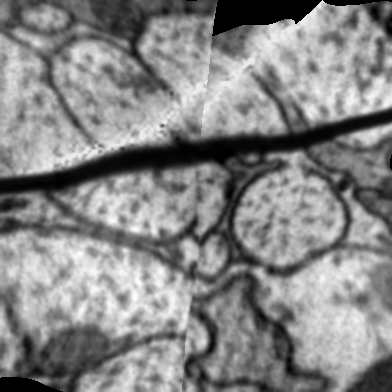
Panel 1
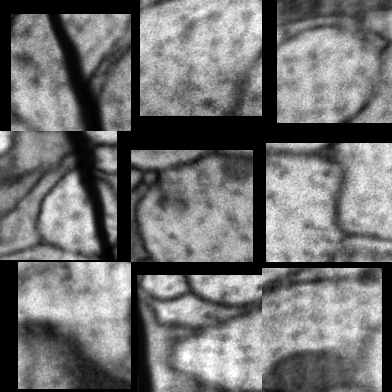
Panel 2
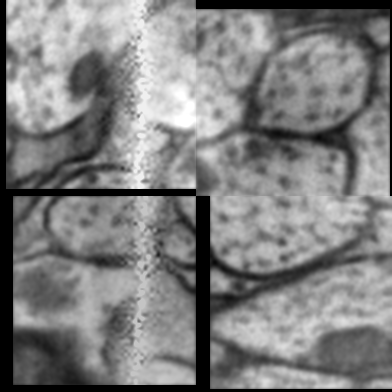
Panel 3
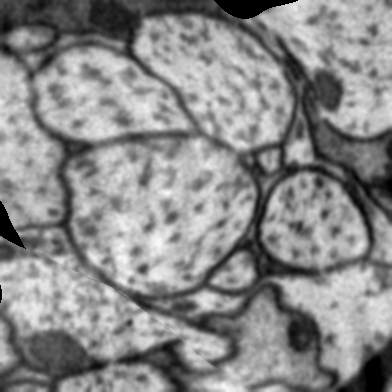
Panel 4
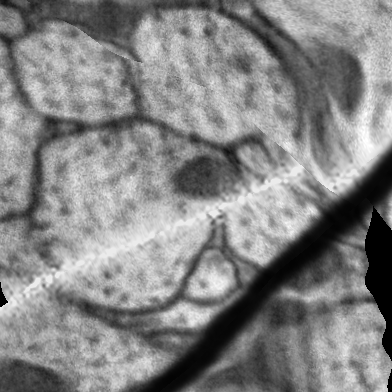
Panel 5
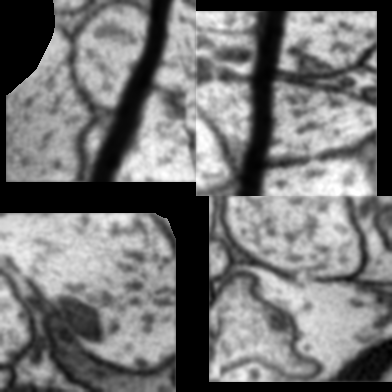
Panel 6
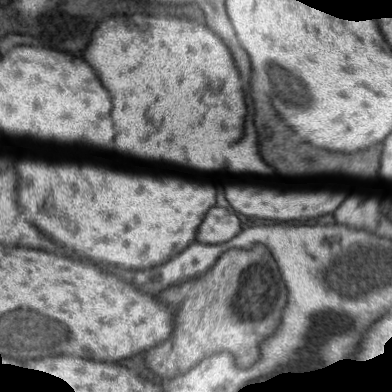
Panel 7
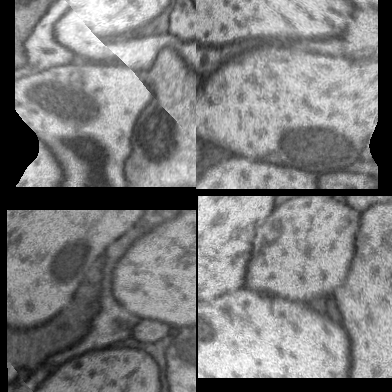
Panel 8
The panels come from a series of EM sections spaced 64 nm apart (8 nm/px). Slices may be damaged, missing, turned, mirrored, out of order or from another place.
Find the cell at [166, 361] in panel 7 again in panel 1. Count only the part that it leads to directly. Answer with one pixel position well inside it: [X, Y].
[242, 347]

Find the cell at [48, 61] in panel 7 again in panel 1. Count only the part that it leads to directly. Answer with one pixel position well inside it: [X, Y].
[108, 94]

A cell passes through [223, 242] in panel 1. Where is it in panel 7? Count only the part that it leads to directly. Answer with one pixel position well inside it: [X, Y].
[222, 224]

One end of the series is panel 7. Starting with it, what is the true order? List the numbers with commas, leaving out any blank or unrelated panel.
7, 5, 8, 3, 2, 4, 6, 1

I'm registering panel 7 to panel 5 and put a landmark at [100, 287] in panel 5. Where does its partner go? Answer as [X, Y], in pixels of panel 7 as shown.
[120, 242]

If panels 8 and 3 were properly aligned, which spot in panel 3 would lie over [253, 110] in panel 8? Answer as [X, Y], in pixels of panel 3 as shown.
[296, 325]

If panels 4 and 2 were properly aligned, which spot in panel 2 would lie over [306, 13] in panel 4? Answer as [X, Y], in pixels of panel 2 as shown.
[83, 21]

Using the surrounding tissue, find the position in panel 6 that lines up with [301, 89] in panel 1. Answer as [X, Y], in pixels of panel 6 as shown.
[42, 270]

